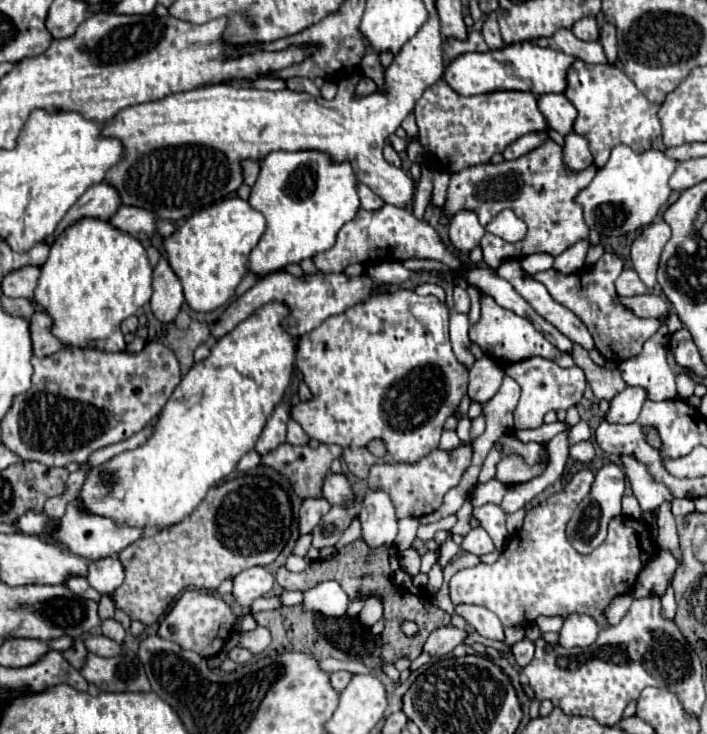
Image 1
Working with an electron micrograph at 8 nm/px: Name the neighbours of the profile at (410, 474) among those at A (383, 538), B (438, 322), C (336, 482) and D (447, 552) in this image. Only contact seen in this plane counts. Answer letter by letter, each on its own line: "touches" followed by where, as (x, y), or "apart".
A: touches (389, 496)
B: touches (398, 462)
C: apart
D: apart

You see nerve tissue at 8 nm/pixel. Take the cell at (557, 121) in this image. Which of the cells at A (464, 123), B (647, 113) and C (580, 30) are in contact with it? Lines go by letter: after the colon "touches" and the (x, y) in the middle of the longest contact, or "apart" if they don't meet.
A: touches (541, 113)
B: touches (575, 108)
C: apart

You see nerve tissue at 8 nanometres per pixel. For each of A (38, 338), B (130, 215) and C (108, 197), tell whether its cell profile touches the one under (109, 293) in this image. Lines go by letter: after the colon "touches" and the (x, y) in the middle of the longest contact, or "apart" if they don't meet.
A: touches (52, 326)
B: touches (125, 230)
C: touches (76, 220)

